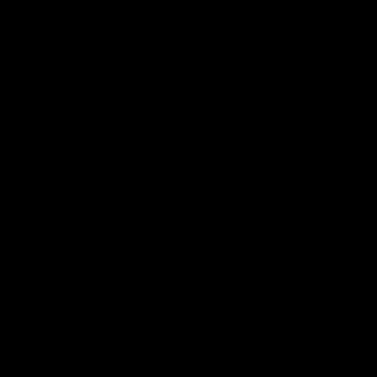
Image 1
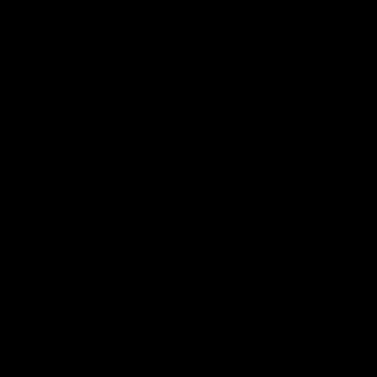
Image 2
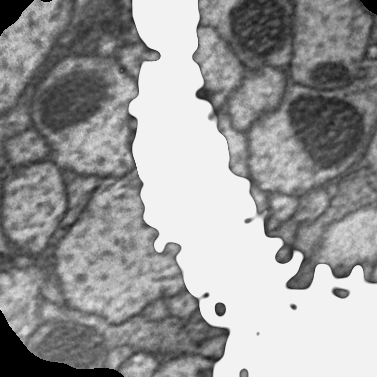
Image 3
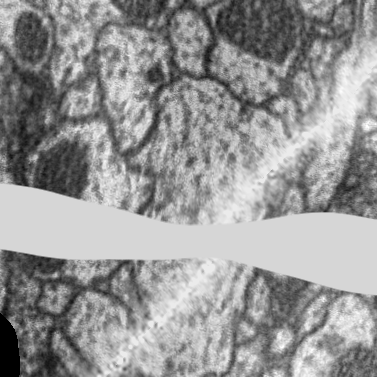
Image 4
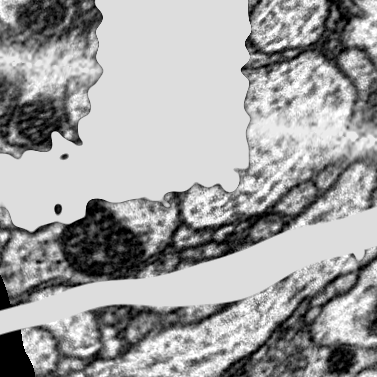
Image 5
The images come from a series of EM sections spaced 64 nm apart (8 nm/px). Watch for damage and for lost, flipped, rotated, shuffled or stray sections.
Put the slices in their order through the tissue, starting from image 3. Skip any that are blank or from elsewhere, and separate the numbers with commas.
3, 4, 5

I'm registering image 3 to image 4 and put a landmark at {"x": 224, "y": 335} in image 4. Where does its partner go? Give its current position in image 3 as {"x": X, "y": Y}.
{"x": 141, "y": 297}

